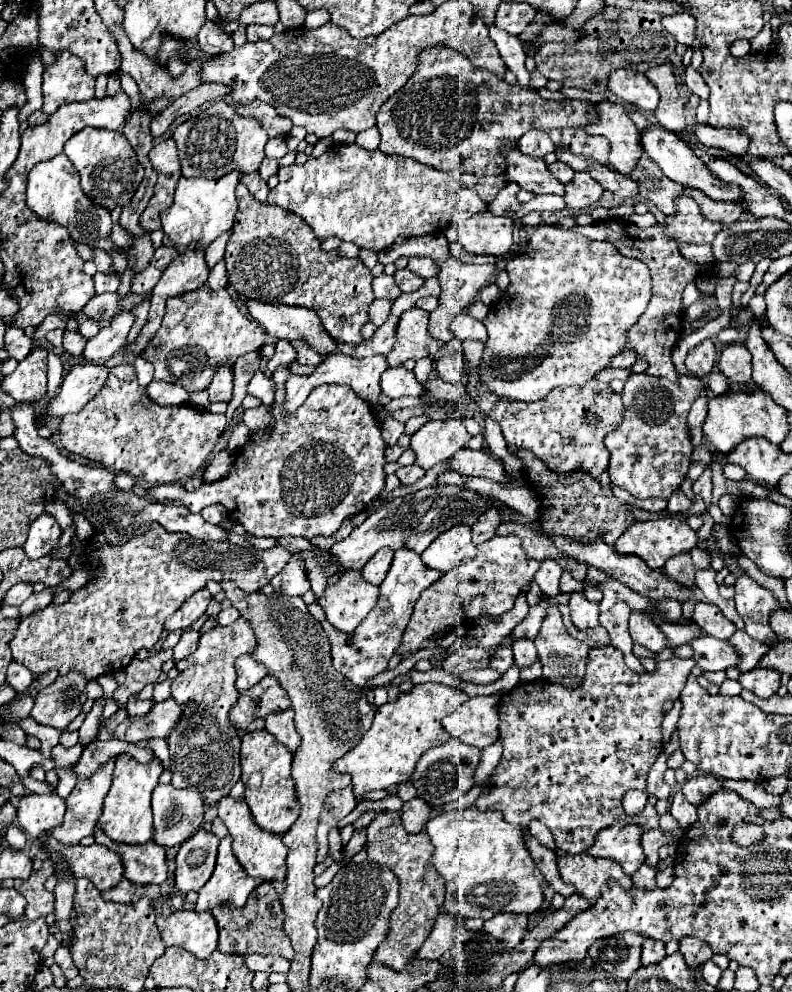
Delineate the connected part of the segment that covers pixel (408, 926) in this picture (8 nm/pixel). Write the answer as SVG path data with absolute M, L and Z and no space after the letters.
M380 812L368 826L368 860L390 868L400 882L400 902L390 914L390 930L384 942L378 946L372 962L388 966L396 972L404 970L408 960L416 956L422 942L428 938L428 932L432 930L436 916L440 914L440 906L444 902L444 882L432 868L426 866L432 856L432 850L434 848L426 832L408 834L404 830L400 812Z

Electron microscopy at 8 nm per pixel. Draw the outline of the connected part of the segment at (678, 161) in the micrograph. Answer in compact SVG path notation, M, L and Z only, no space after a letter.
M648 126L640 132L640 146L644 150L644 156L654 160L660 170L664 172L664 176L668 176L670 180L682 184L682 186L690 186L696 190L702 190L706 196L710 196L712 200L730 200L730 202L740 202L740 190L734 184L724 184L720 180L716 180L712 176L712 172L704 166L704 162L692 154L692 150L686 146L684 140L680 140L676 134L660 128L660 126Z

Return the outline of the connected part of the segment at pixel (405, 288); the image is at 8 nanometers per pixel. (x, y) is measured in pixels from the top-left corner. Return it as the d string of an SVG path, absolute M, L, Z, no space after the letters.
M408 268L396 270L396 272L394 272L394 280L396 280L396 284L398 284L398 288L400 288L402 292L414 292L414 290L418 290L418 288L422 286L422 282L424 282L420 276L416 276L414 272L410 272Z

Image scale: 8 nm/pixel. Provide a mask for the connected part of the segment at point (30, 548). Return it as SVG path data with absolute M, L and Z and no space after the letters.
M42 514L30 526L30 534L24 544L26 556L32 560L46 556L52 548L56 548L60 534L62 534L62 530L60 530L58 522L50 514Z

